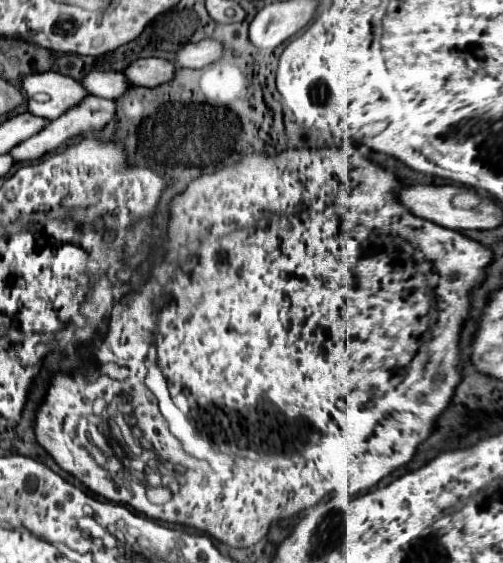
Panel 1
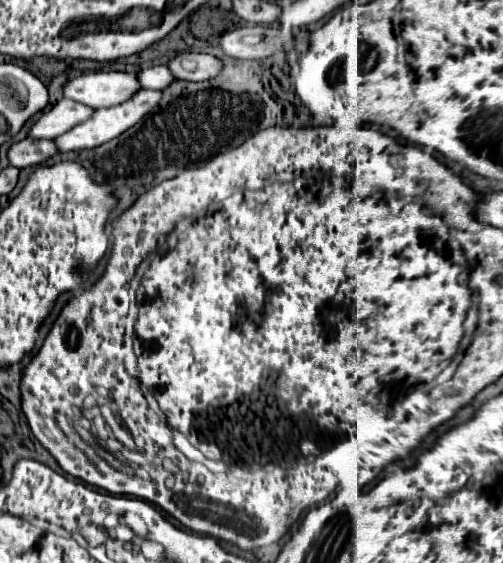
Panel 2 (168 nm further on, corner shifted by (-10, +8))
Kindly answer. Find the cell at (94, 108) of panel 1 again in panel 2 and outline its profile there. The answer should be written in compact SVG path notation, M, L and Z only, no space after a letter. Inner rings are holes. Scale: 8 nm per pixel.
M139 89L137 93L133 93L127 101L119 103L119 105L113 105L113 107L103 107L103 109L95 109L95 113L75 125L73 129L69 129L67 133L55 137L55 145L61 153L67 153L67 151L77 151L77 149L87 149L87 147L99 147L107 141L111 141L113 137L117 137L119 133L127 131L131 125L135 125L135 121L139 121L139 117L143 117L143 113L149 113L157 103L159 103L159 93L161 91L145 91L145 89Z

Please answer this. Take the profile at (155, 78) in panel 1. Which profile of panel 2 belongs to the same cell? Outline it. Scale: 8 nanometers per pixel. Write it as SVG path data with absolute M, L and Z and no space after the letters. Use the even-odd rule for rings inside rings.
M179 53L167 61L167 67L175 79L207 81L219 73L221 61L203 53Z

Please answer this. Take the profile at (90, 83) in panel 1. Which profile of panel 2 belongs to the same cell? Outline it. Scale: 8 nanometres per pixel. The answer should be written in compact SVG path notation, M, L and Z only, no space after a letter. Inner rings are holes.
M161 65L161 67L149 67L149 69L139 71L137 81L139 81L141 89L163 89L173 81L173 77L171 77L169 69L165 65Z

